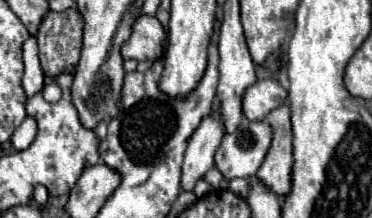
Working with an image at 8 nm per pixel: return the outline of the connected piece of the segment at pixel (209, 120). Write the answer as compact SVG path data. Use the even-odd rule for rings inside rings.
M213 109L199 123L193 137L189 139L189 147L185 151L185 161L183 161L183 177L181 177L181 187L185 191L193 191L195 181L213 167L213 155L223 135L225 129L219 117L219 109Z

